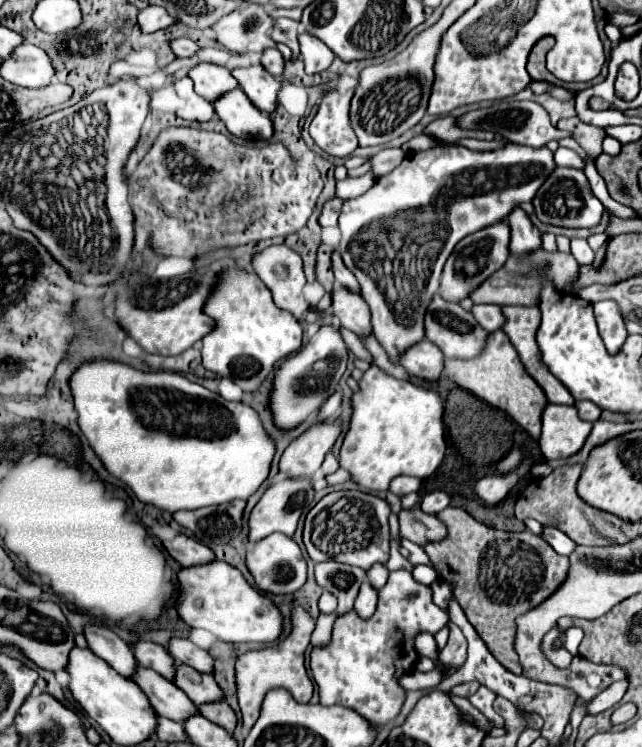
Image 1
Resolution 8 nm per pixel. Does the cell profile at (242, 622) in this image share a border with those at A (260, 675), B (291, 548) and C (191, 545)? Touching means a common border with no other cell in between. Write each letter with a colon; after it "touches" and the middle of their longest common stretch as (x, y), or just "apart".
A: touches (271, 643)
B: touches (261, 591)
C: touches (198, 565)

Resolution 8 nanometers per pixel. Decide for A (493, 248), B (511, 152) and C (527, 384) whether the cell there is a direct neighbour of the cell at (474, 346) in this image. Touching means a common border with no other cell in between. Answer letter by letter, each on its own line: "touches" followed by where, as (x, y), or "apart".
A: touches (446, 299)
B: touches (424, 316)
C: touches (471, 357)

